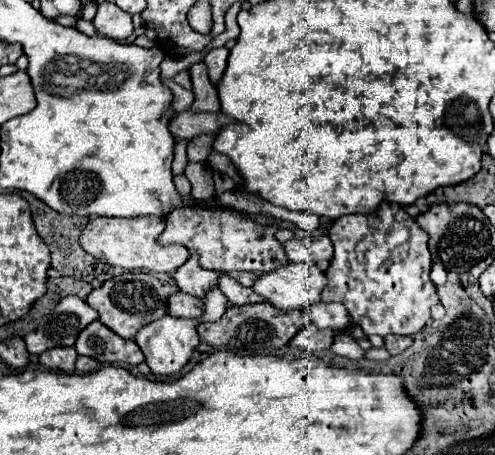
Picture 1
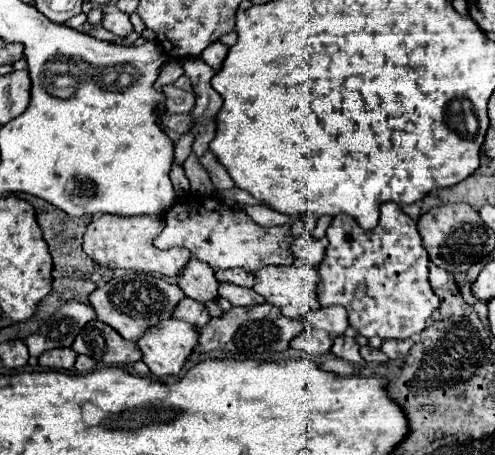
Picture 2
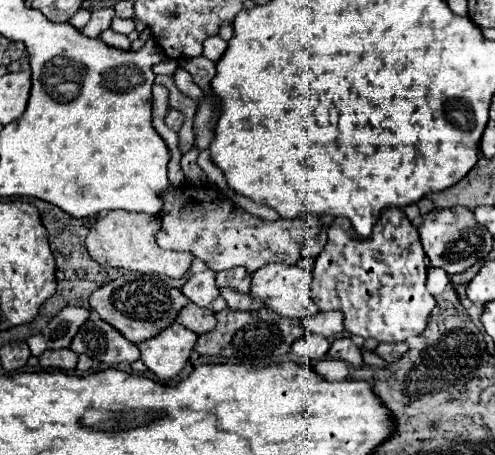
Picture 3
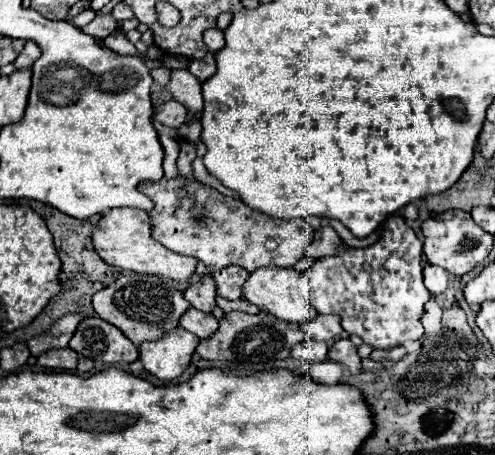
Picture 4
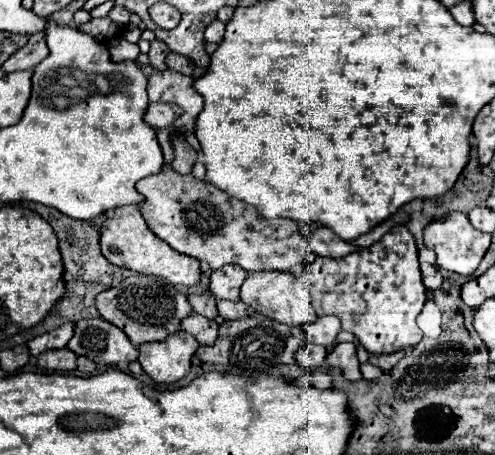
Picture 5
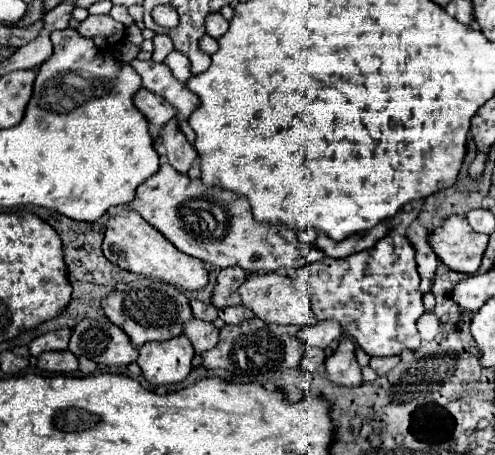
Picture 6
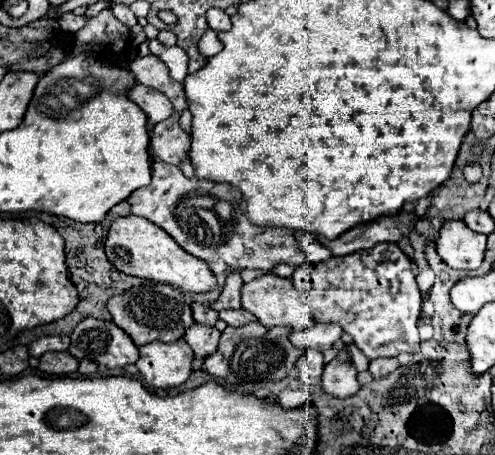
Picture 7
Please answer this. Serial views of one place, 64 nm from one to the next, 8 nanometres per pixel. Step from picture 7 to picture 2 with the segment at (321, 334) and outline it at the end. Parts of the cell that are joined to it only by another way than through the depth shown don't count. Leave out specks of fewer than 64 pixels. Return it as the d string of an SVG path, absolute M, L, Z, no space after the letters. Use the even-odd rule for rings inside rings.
M340 306L320 308L320 310L312 312L312 314L308 314L308 316L304 318L304 322L306 322L310 328L326 330L330 336L342 336L344 330L348 328L346 312L344 312L344 308L340 308Z

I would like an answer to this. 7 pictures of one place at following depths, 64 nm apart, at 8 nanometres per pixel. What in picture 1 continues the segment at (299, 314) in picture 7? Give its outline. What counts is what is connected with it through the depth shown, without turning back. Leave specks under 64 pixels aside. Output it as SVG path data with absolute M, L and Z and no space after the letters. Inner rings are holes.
M290 262L288 266L262 274L252 288L284 312L306 310L320 302L324 270L310 262Z

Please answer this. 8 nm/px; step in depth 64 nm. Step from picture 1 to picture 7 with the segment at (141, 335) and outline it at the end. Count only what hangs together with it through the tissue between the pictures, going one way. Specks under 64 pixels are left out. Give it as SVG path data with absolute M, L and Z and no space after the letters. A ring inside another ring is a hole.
M184 340L176 344L152 342L140 346L140 358L136 368L150 388L174 388L188 380L194 360L194 352Z

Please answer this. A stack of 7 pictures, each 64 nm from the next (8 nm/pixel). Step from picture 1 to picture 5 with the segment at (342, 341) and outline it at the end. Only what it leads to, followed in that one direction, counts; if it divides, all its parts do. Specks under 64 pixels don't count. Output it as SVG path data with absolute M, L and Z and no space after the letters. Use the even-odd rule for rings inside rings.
M342 342L342 344L336 344L332 348L332 352L326 356L326 362L330 368L336 368L340 370L340 374L350 380L350 382L356 382L362 378L360 374L360 362L356 358L356 346L352 342Z

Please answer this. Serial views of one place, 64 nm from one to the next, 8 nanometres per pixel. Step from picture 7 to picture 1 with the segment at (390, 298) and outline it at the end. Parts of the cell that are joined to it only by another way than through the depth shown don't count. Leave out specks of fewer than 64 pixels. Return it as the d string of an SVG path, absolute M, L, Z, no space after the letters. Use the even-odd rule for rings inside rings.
M392 202L380 204L380 212L376 216L340 216L330 228L328 236L334 246L334 258L326 268L326 286L322 290L322 302L340 302L346 306L352 322L364 330L366 336L378 334L398 334L398 336L414 336L424 328L430 320L430 308L436 306L438 294L430 280L430 252L428 252L428 236L418 228L416 220L400 206Z

